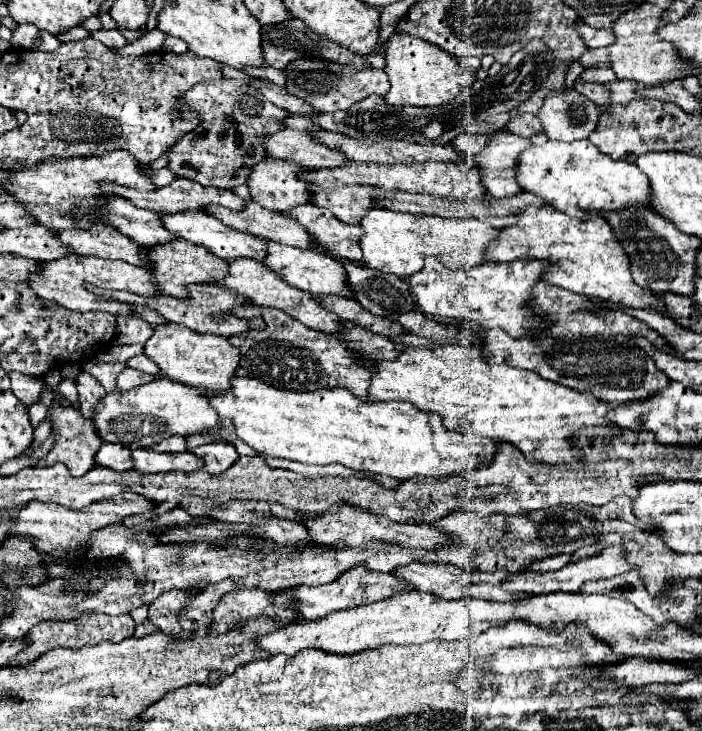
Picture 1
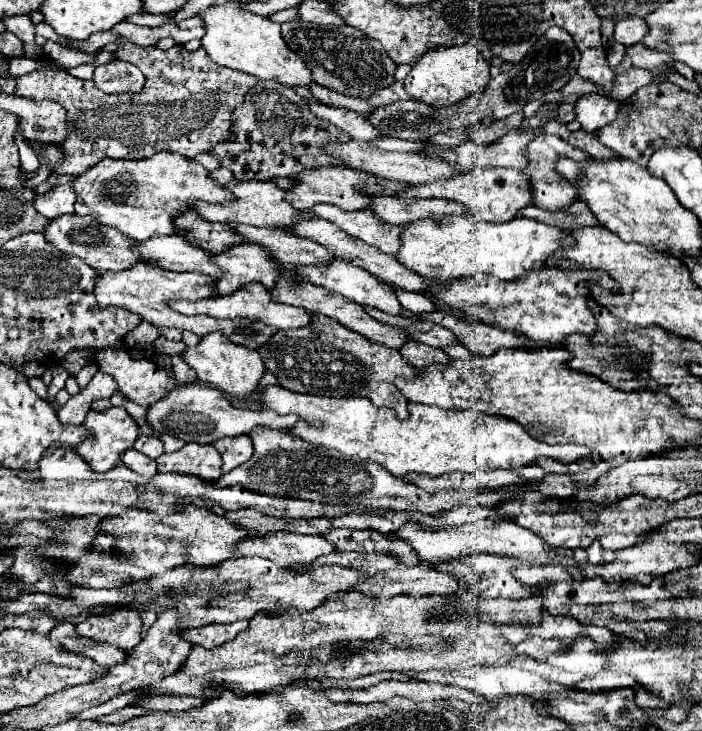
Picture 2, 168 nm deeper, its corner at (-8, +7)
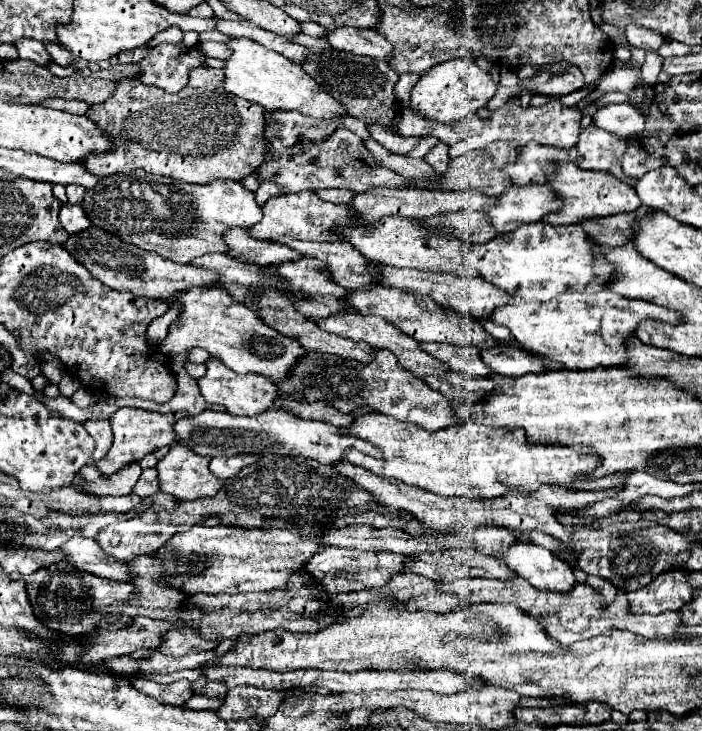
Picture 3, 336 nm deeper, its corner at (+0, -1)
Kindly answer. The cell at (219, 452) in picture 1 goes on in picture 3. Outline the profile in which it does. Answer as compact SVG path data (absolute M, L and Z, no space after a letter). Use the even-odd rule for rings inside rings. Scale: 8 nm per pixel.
M242 454L242 456L216 456L210 462L210 470L212 470L214 476L226 480L226 478L236 476L242 468L246 468L254 462L258 462L258 456L248 456L248 454Z

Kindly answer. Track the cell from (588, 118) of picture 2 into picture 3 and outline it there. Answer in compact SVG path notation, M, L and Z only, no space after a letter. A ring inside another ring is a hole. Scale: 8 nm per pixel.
M610 104L602 106L594 116L592 124L616 134L622 140L634 138L634 134L642 134L644 130L644 114L636 110L632 104Z

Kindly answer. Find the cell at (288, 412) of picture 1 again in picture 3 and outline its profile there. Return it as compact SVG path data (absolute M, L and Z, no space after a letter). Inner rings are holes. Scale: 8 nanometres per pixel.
M366 414L356 418L354 424L342 432L360 436L384 452L382 460L374 460L356 450L348 450L346 460L350 464L364 466L378 476L396 478L440 496L498 498L518 488L532 492L542 484L570 486L580 474L590 474L602 464L598 454L582 454L568 446L550 446L542 442L530 444L524 432L518 434L518 428L508 426L498 428L468 422L450 426L442 432L428 432L416 424L398 422L384 414Z

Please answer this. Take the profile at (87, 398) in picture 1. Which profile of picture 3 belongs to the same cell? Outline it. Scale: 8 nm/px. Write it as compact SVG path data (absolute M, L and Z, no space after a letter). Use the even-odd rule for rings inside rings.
M86 420L84 422L84 428L92 434L92 438L96 440L96 450L94 450L94 462L102 460L108 450L110 450L110 442L114 440L112 436L112 430L110 430L110 422L108 420Z

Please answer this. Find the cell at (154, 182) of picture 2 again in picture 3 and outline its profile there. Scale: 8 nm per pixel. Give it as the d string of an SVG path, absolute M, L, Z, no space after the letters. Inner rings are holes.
M136 170L132 174L108 176L88 190L88 198L84 200L84 208L94 226L118 236L124 242L130 242L142 250L156 252L164 258L170 258L180 264L188 264L190 260L212 254L212 252L228 252L224 244L224 232L232 226L252 228L262 220L262 206L256 204L254 192L246 190L240 182L220 182L214 180L210 184L180 184L178 180L166 176L146 174L144 170Z

